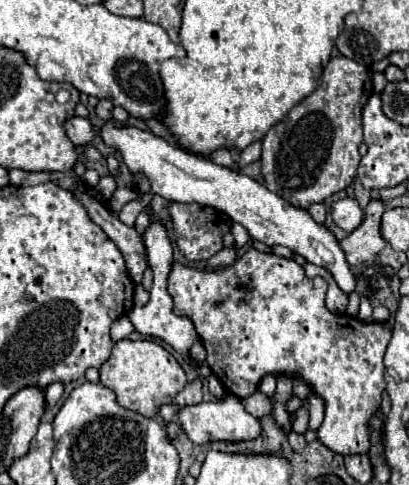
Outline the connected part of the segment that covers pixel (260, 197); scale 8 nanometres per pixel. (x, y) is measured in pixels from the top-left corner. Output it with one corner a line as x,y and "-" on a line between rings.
106,122
100,128
100,136
106,146
112,146
120,152
130,172
134,174
142,172
150,180
152,194
158,194
174,202
198,202
202,206
210,206
214,210
226,212
234,222
242,224
254,240
260,240
268,246
274,244
288,246
296,254
302,254
308,262
316,266
324,266
331,272
344,294
352,294
356,288
356,276
352,274
334,234
326,226
316,224
306,210
294,208
292,204
270,192
260,182
252,180
250,176
244,176
226,166
218,166
208,158
176,148
168,144
164,138
140,130
136,126
126,126
126,124
116,126
114,122

